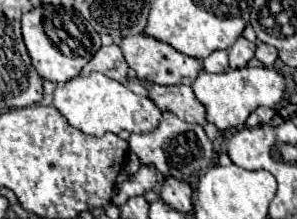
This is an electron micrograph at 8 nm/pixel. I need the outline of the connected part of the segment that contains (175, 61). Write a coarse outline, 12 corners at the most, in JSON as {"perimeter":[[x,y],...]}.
{"perimeter":[[146,35],[120,47],[140,81],[192,85],[198,59]]}

